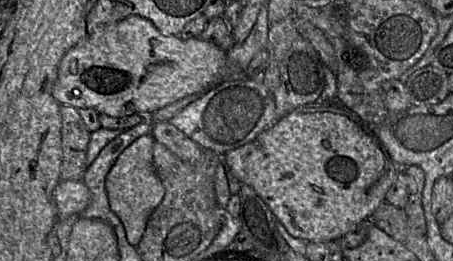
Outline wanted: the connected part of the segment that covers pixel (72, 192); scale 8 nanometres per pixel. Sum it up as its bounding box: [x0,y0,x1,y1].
[53,180,91,220]

